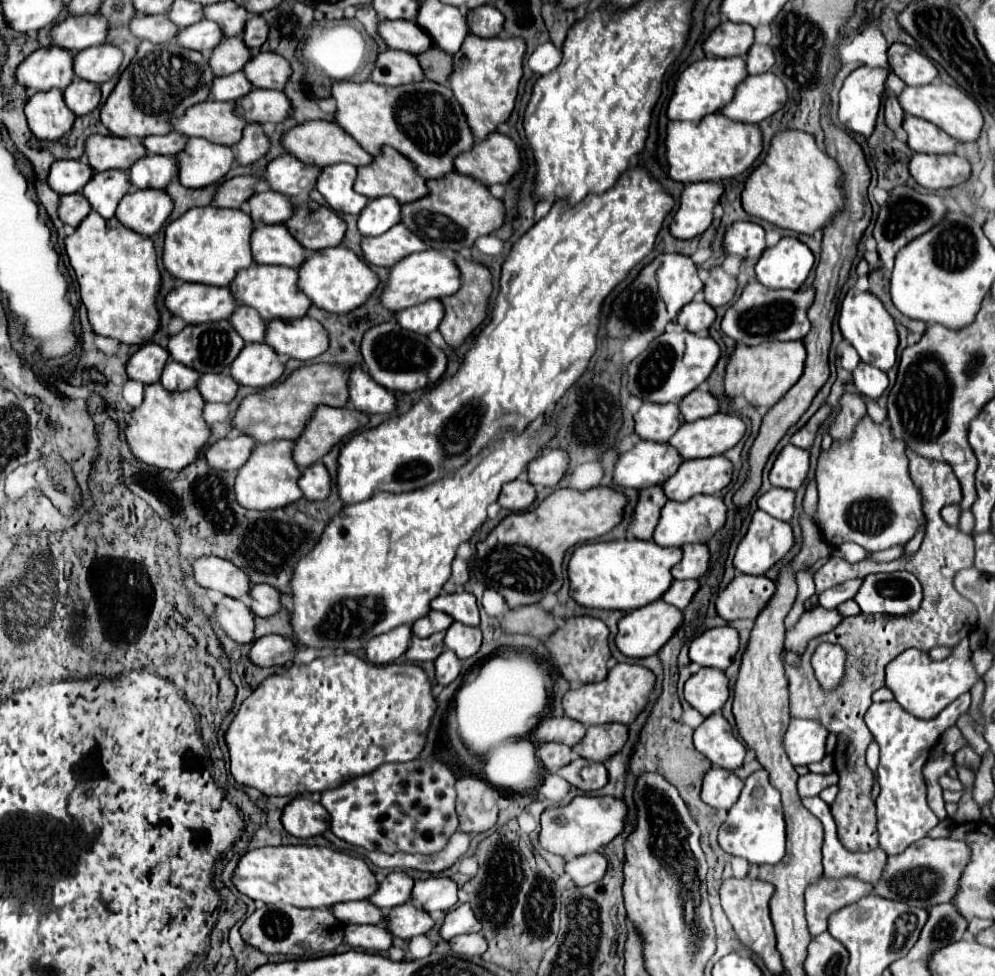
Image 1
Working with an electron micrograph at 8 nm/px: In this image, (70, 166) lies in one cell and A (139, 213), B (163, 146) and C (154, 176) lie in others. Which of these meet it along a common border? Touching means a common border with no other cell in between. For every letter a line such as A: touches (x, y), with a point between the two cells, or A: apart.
A: apart
B: apart
C: apart

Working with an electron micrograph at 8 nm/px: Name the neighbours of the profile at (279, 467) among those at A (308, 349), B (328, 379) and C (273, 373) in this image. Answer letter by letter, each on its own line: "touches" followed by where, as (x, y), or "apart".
A: apart
B: touches (277, 439)
C: apart

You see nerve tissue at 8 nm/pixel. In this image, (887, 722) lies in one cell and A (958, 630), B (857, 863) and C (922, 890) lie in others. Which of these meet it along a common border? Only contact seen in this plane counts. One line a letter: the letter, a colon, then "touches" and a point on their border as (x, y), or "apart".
A: touches (876, 823)
B: touches (883, 851)
C: touches (907, 846)

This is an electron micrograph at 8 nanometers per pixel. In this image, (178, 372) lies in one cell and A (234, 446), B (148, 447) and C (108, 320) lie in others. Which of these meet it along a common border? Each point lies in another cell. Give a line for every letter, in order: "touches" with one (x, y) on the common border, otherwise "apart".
A: apart
B: touches (175, 391)
C: apart

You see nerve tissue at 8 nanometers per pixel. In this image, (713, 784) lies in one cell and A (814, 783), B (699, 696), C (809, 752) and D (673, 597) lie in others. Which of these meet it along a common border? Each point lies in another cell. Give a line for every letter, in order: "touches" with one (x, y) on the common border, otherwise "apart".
A: apart
B: apart
C: apart
D: apart

